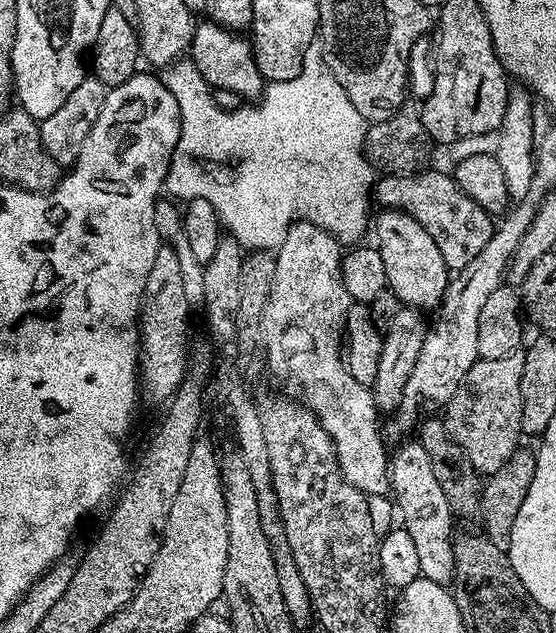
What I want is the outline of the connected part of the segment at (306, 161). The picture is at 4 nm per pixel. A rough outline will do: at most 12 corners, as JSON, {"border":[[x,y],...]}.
{"border":[[312,43],[232,112],[191,59],[163,81],[163,191],[241,248],[308,220],[369,231],[366,122]]}

